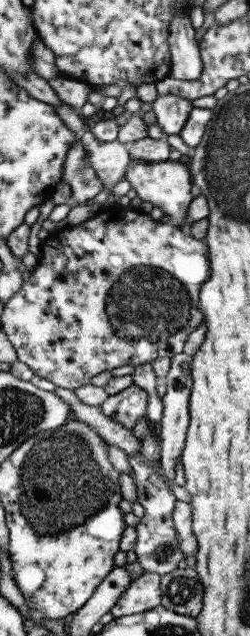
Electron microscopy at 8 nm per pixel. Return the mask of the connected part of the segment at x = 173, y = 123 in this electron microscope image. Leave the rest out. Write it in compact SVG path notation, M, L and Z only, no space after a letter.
M169 93L157 96L152 102L153 115L165 137L178 135L191 109L191 101Z

